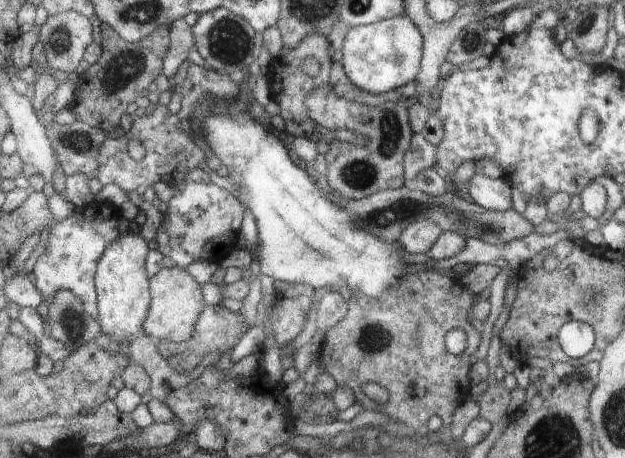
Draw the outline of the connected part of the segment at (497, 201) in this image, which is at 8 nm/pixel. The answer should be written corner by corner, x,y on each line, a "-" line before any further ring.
476,173
465,193
485,211
504,212
512,209
511,186
504,179
492,179

